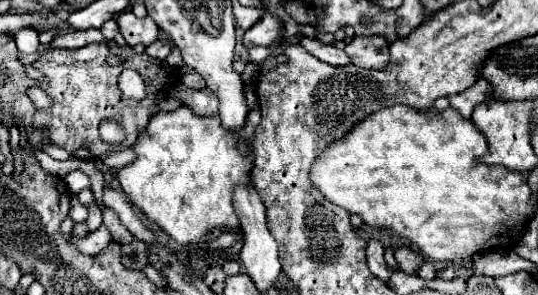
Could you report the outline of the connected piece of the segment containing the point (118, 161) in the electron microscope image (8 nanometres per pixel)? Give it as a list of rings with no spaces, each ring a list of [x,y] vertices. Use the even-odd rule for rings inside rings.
[[[132,148],[124,149],[120,152],[105,154],[101,157],[103,163],[111,168],[120,169],[126,164],[133,162],[137,158]]]

